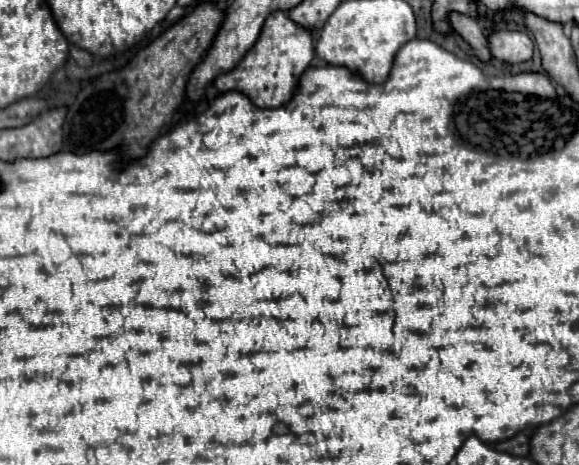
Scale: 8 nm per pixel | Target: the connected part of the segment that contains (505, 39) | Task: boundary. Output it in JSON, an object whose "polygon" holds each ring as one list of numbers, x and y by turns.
{"polygon":[[491,30,489,32,489,50,493,58,519,64,531,60,533,56,533,40,527,32,519,30]]}

